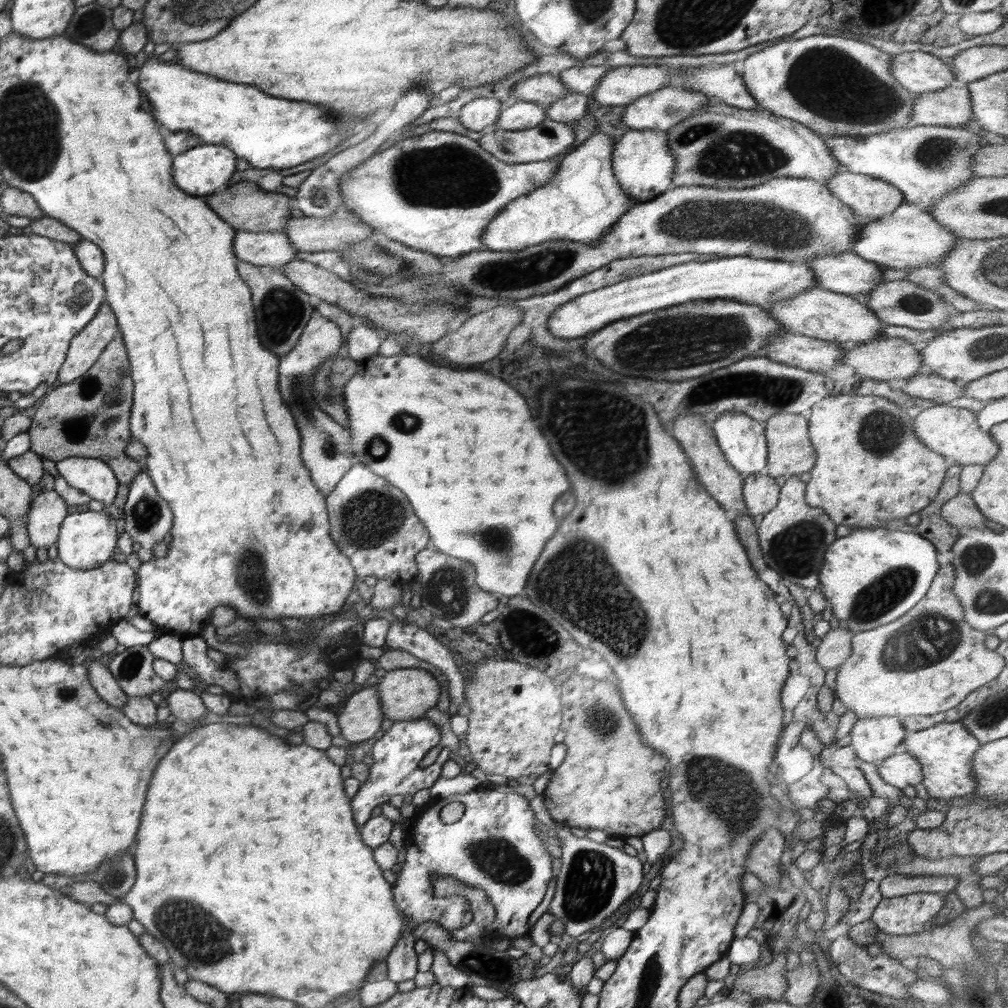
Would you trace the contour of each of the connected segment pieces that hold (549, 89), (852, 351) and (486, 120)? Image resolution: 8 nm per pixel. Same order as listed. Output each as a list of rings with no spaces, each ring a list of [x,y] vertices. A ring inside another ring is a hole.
[[[552,74],[527,77],[510,87],[510,95],[514,100],[537,103],[544,109],[554,101],[562,99],[566,93],[570,92]]]
[[[880,336],[863,343],[841,345],[846,348],[846,353],[842,355],[842,363],[850,364],[856,374],[866,379],[879,381],[889,381],[894,378],[909,379],[916,373],[925,372],[919,350],[916,350],[914,345],[904,338]]]
[[[476,98],[462,106],[458,122],[470,130],[481,133],[494,130],[500,111],[505,105],[497,98]]]

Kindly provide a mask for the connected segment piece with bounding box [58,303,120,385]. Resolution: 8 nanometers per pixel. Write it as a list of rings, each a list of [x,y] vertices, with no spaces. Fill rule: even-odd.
[[[108,303],[102,304],[94,316],[94,324],[86,330],[82,329],[82,336],[70,344],[70,360],[65,360],[66,368],[62,368],[62,380],[58,380],[58,384],[70,384],[80,379],[116,337],[119,329],[113,309]]]

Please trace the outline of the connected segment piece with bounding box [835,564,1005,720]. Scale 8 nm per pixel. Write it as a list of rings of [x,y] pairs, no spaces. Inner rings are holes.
[[[951,564],[939,566],[937,575],[928,592],[920,602],[904,616],[894,622],[878,626],[869,631],[856,633],[852,639],[850,658],[837,668],[835,695],[852,710],[857,718],[880,718],[880,716],[908,717],[930,716],[946,712],[958,706],[972,691],[994,680],[1002,672],[1005,658],[984,645],[987,631],[970,628],[964,620],[964,608],[952,592],[954,567]]]

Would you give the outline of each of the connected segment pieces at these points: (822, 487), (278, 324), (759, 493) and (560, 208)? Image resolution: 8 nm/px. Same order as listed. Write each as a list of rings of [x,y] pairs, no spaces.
[[[858,391],[826,396],[811,408],[809,439],[817,454],[805,501],[823,508],[830,519],[844,526],[878,526],[892,518],[906,518],[926,508],[938,495],[951,462],[927,448],[915,436],[909,411],[882,396],[862,396]]]
[[[237,262],[238,274],[250,287],[251,301],[254,305],[258,340],[262,346],[274,352],[281,358],[289,353],[297,344],[302,331],[311,318],[314,310],[306,291],[294,286],[278,268],[269,266],[256,266],[246,262]]]
[[[764,472],[744,477],[743,497],[748,512],[753,517],[766,514],[776,506],[781,487]]]
[[[594,134],[573,152],[560,157],[560,165],[544,185],[526,195],[514,198],[490,220],[482,231],[482,249],[518,250],[546,240],[568,240],[596,243],[620,216],[634,206],[622,192],[614,168],[614,143],[608,134]]]

